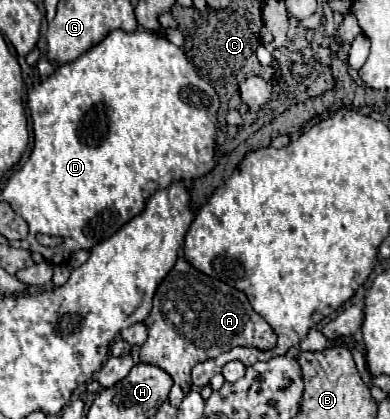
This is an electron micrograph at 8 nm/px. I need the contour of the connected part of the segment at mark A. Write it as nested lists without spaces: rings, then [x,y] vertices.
[[[179,255],[175,267],[157,287],[153,311],[145,319],[145,325],[149,339],[141,345],[141,361],[159,365],[185,393],[191,389],[191,369],[199,361],[217,357],[237,345],[273,349],[277,341],[269,323],[255,313],[253,307],[249,309],[249,299],[245,293],[235,289],[233,301],[233,287],[201,273],[183,255]]]

